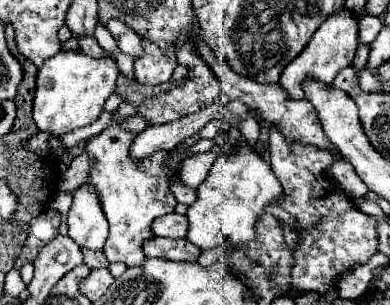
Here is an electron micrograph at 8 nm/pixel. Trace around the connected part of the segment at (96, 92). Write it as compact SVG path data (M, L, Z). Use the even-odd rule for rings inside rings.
M79 50L57 52L57 56L51 56L49 60L45 60L45 64L41 64L37 70L37 86L35 86L35 100L33 100L33 120L37 128L41 132L49 132L51 136L61 136L65 132L71 132L73 128L81 128L85 124L95 122L103 112L105 100L115 92L117 76L119 76L119 70L111 56L93 58Z

